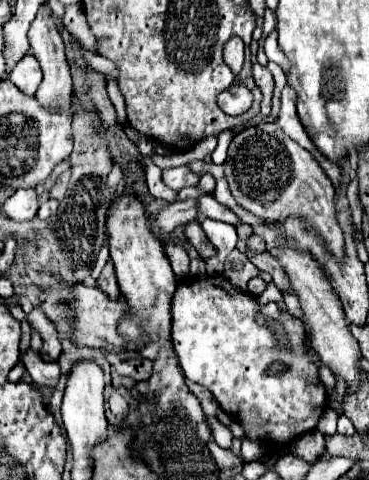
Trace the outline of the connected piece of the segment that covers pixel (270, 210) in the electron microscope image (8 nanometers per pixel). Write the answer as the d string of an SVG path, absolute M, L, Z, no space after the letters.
M263 123L237 133L223 167L229 189L241 207L279 223L289 215L299 215L317 229L331 255L343 257L343 231L335 217L335 187L313 155L287 137L277 123Z

